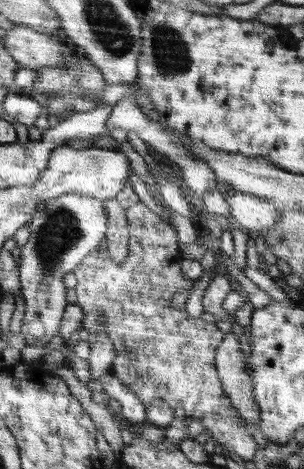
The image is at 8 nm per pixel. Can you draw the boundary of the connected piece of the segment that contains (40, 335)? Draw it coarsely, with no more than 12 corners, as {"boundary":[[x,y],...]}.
{"boundary":[[65,193],[22,247],[22,332],[48,346],[64,278],[109,230],[105,202]]}

